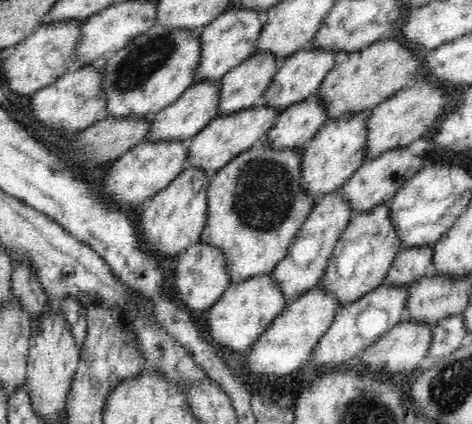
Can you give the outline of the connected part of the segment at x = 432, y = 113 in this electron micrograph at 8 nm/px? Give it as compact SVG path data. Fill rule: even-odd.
M417 81L409 88L400 89L387 101L372 109L368 119L365 161L375 159L389 149L406 147L432 131L446 110L452 106L452 103L447 102L447 91L433 85L431 81Z

